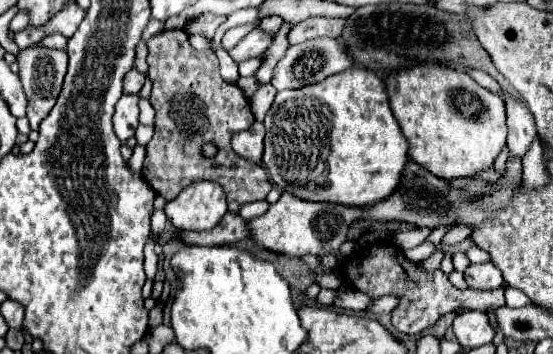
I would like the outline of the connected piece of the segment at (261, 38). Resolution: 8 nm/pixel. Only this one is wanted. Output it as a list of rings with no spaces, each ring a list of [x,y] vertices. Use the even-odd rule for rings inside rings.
[[[260,28],[252,30],[248,36],[244,36],[234,48],[228,50],[230,58],[238,64],[242,60],[248,60],[248,58],[256,58],[260,54],[266,52],[266,48],[274,42],[274,36],[268,36],[264,34]]]

